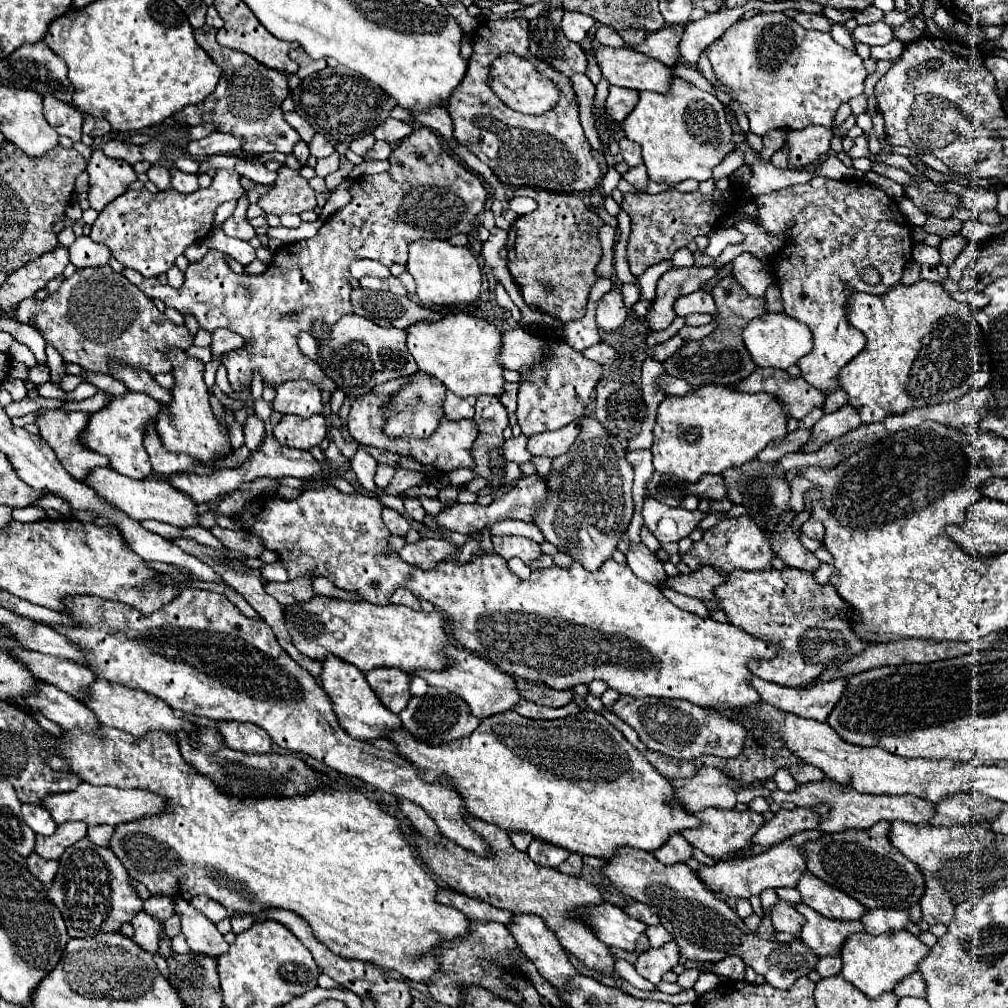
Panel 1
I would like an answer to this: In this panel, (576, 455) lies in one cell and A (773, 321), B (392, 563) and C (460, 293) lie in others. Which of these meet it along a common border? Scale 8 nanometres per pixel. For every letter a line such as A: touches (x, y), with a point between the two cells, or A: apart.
A: apart
B: touches (587, 568)
C: apart

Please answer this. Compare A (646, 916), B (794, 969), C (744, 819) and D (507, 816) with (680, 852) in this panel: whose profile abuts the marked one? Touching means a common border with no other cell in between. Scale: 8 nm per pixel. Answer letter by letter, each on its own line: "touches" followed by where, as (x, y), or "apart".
A: apart
B: touches (664, 862)
C: touches (686, 839)
D: touches (665, 840)

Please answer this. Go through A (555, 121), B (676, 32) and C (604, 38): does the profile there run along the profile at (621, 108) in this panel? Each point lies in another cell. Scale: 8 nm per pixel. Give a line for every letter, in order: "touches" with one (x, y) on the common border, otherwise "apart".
A: apart
B: apart
C: apart

